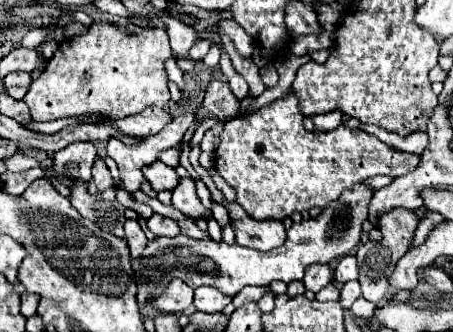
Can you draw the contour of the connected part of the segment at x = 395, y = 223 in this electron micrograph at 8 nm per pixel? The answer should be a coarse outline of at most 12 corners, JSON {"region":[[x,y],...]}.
{"region":[[408,209],[380,217],[380,241],[360,245],[362,297],[386,301],[388,277],[408,251],[418,217]]}

